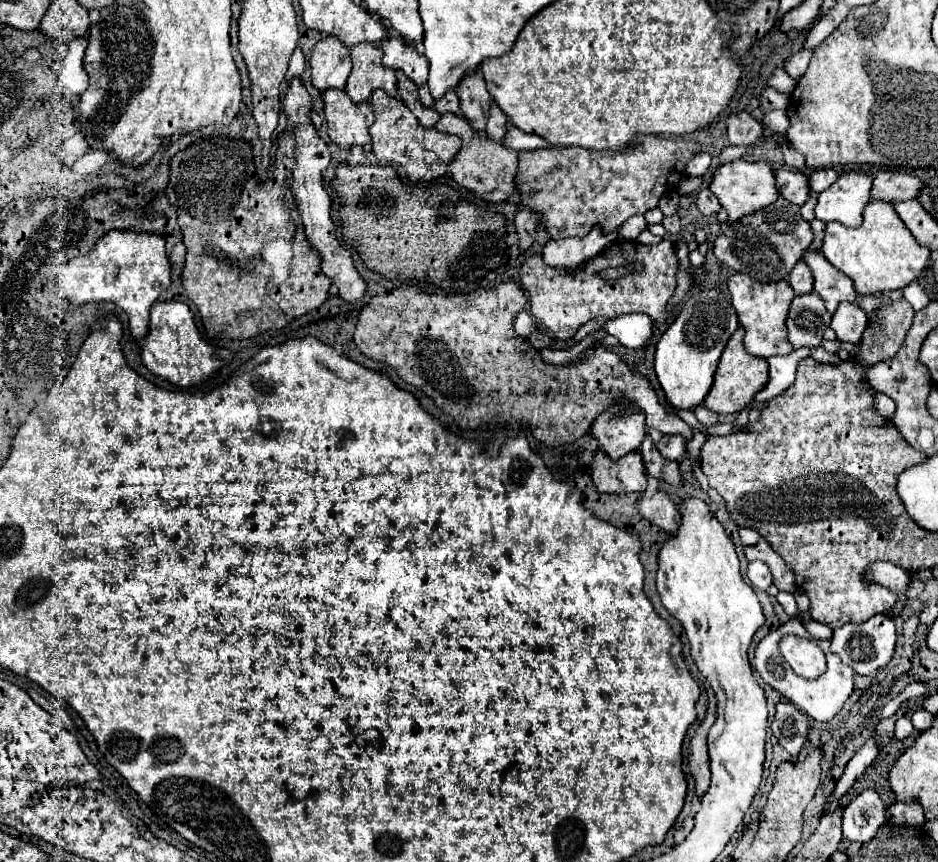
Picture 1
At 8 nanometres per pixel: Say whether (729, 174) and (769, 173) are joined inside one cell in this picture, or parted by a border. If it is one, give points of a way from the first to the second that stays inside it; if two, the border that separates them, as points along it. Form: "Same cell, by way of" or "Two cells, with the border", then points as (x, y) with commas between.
Same cell, by way of (750, 182)

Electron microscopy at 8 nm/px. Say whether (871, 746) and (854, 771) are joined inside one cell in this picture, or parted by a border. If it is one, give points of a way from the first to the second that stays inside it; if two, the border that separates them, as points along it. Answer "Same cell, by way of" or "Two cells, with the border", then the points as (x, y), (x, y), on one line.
Same cell, by way of (862, 758)

